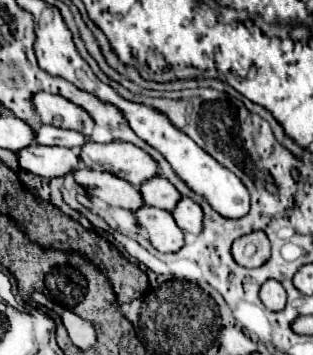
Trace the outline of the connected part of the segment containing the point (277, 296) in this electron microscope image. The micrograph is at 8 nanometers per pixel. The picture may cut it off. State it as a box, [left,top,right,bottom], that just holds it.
[258,280,286,310]

